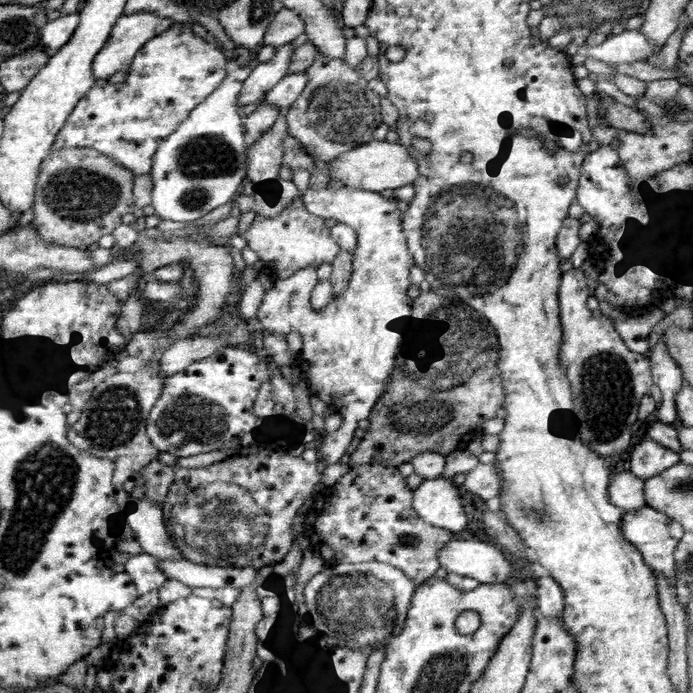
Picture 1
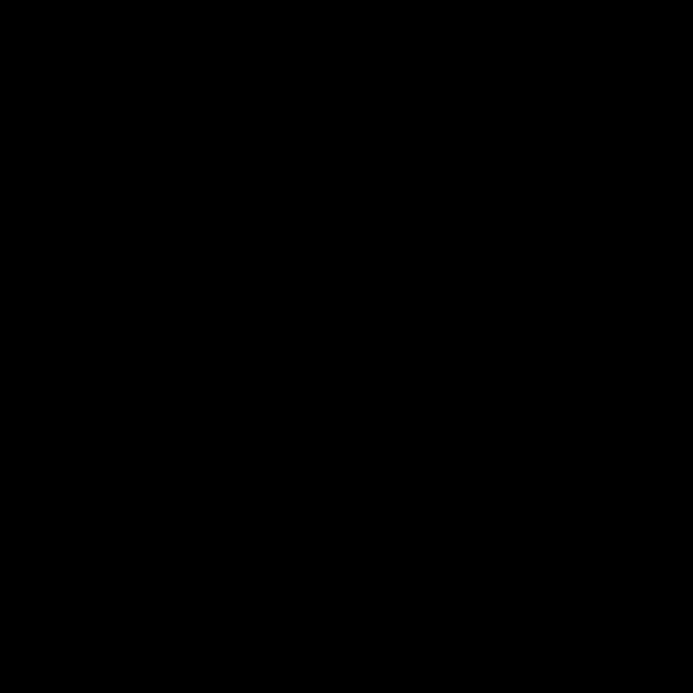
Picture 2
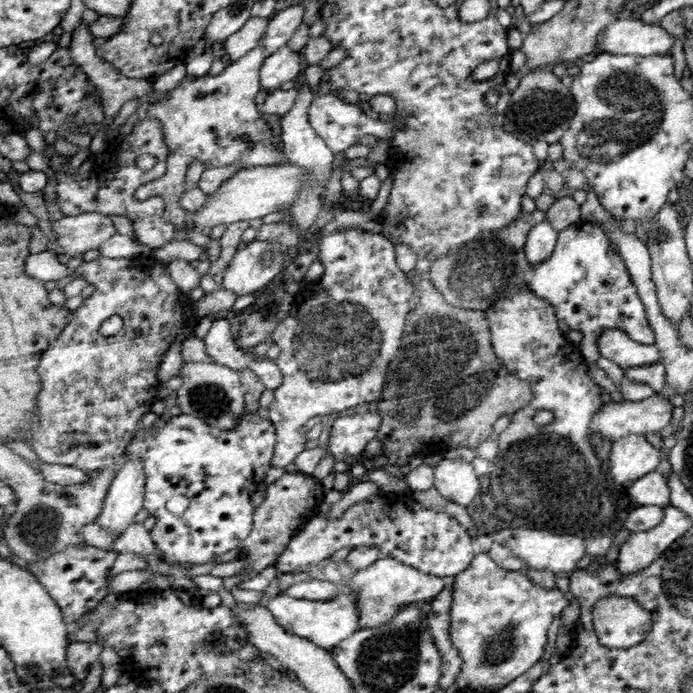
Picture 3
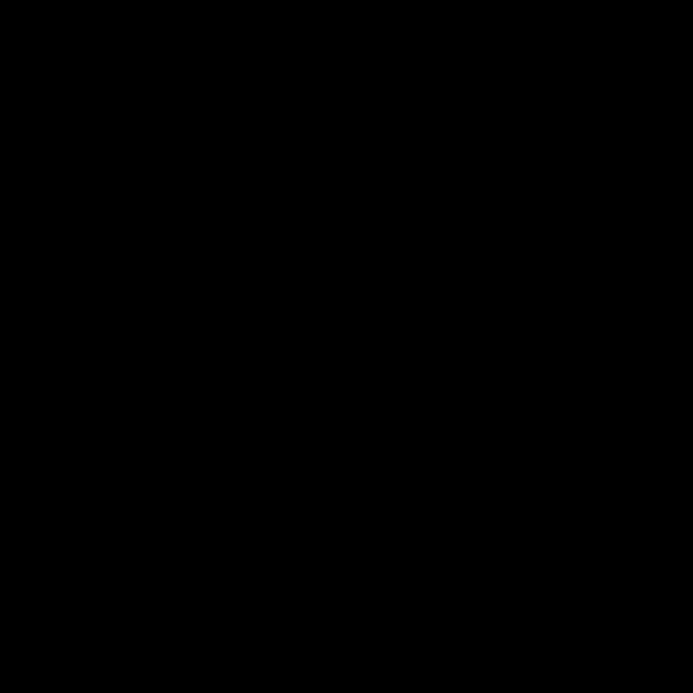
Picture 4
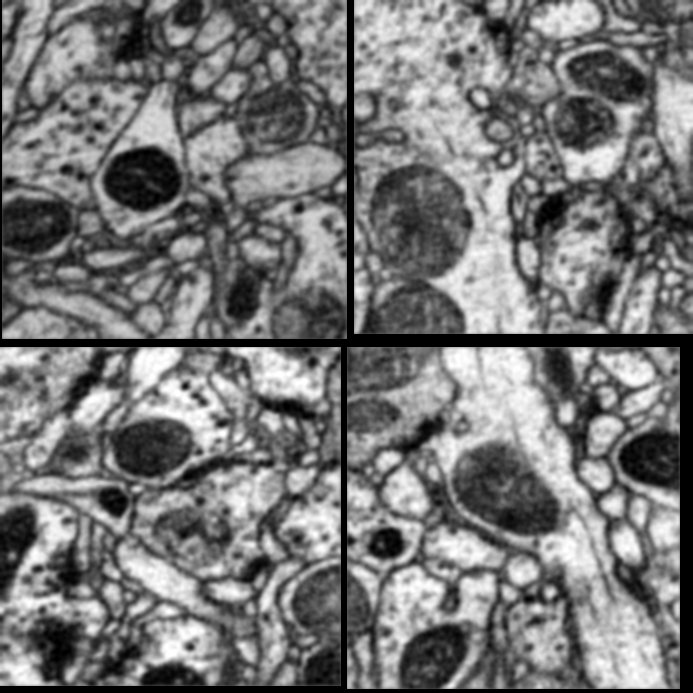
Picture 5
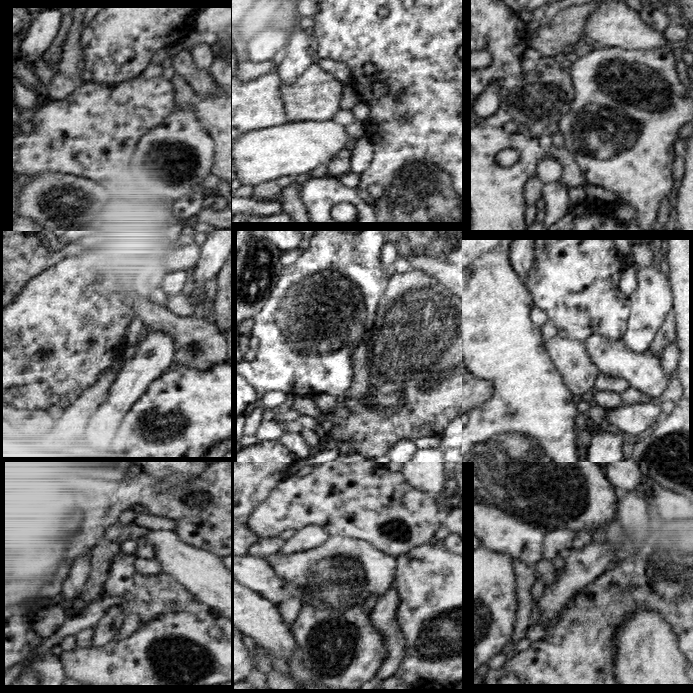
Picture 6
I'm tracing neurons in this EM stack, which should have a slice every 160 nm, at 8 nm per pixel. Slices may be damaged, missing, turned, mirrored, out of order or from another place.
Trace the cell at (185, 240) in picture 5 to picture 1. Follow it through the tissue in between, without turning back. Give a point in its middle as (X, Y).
(296, 239)

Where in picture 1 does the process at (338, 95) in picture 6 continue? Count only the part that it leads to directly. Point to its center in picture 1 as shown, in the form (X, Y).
(338, 113)

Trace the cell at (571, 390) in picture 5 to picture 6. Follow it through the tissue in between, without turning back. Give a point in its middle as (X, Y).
(571, 357)

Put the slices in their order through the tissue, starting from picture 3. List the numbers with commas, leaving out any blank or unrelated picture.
3, 6, 5, 1

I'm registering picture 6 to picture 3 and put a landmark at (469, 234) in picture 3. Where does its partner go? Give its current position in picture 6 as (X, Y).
(455, 207)

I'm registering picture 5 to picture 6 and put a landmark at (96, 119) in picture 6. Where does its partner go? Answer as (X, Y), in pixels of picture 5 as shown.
(67, 135)

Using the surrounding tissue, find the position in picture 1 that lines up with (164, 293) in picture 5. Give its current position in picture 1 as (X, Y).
(213, 274)

